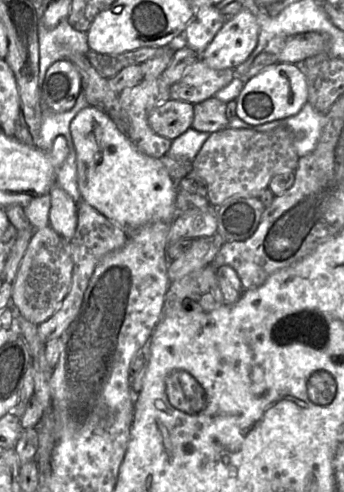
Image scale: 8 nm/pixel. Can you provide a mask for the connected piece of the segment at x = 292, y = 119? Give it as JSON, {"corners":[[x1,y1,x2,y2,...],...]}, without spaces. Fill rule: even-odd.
{"corners":[[306,103,302,109,288,118,267,122,265,124,250,125,235,116,228,122,228,127,234,129,250,129,258,132,267,132,276,128,286,128,299,157,312,153,320,139,326,114,318,112,310,103],[303,131,304,139,296,140,296,132]]}

